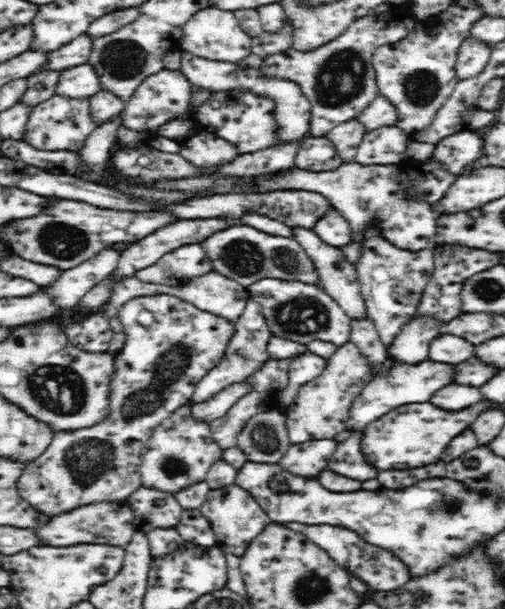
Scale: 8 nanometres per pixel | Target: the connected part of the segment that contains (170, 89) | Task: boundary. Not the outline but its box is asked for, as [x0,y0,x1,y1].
[120,70,193,132]

